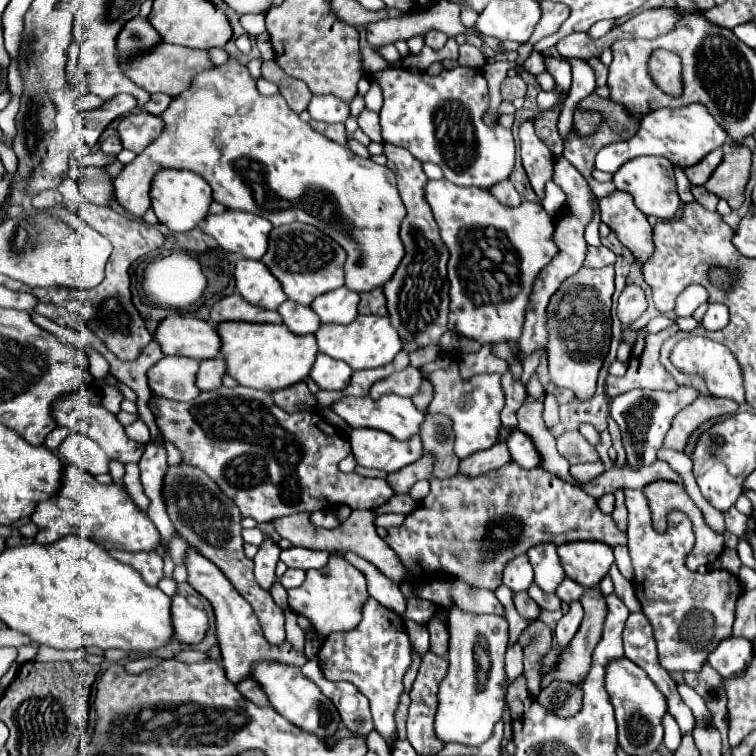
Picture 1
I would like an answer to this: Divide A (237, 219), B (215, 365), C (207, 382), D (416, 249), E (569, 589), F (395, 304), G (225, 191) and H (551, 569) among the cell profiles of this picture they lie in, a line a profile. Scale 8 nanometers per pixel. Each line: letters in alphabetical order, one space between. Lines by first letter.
A
B C
D F
E
G
H

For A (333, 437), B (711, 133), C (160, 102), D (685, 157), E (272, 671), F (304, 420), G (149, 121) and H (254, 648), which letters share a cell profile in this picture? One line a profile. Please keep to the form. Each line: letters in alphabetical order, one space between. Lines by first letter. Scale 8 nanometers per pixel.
A F
B D
C
E
G
H

